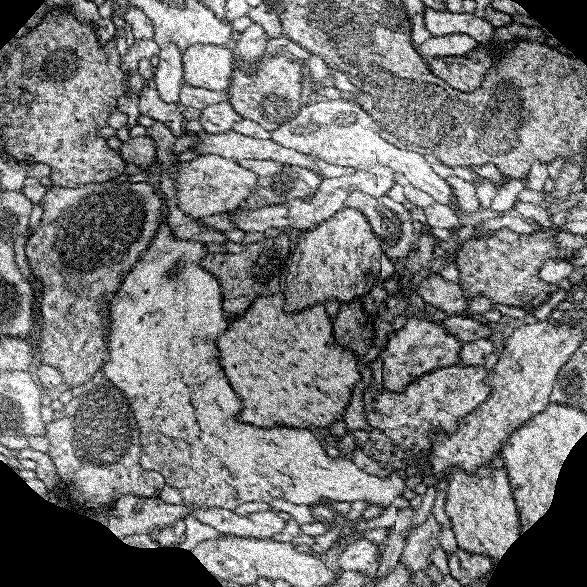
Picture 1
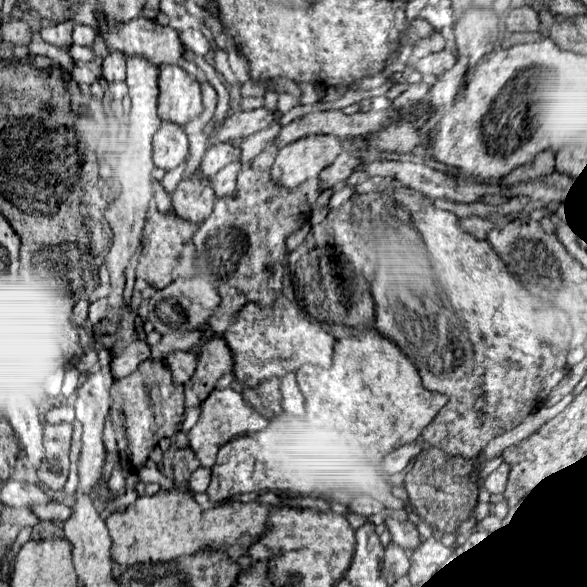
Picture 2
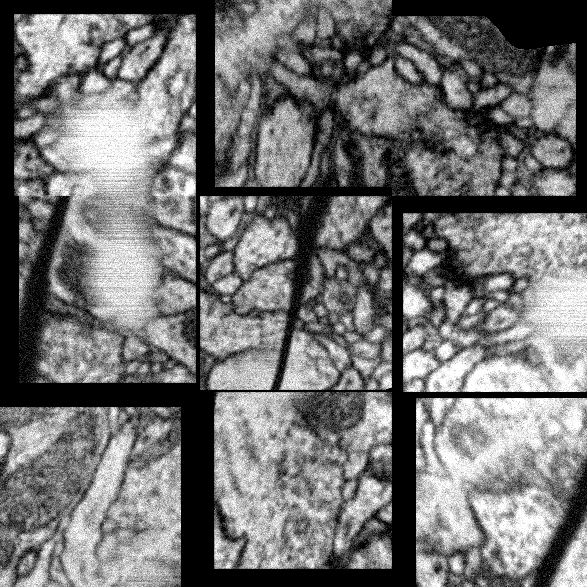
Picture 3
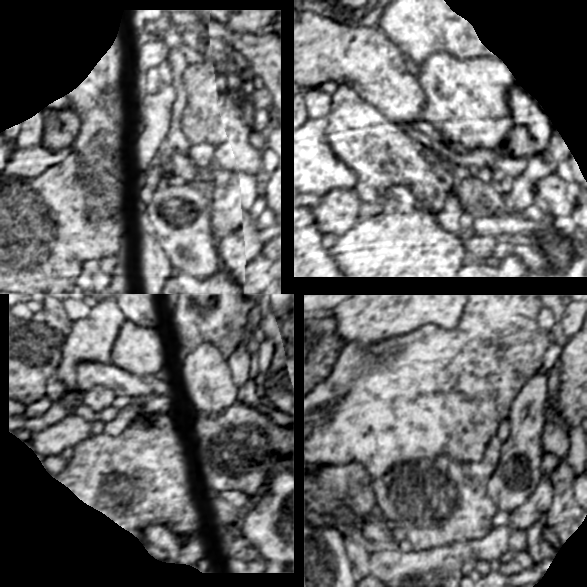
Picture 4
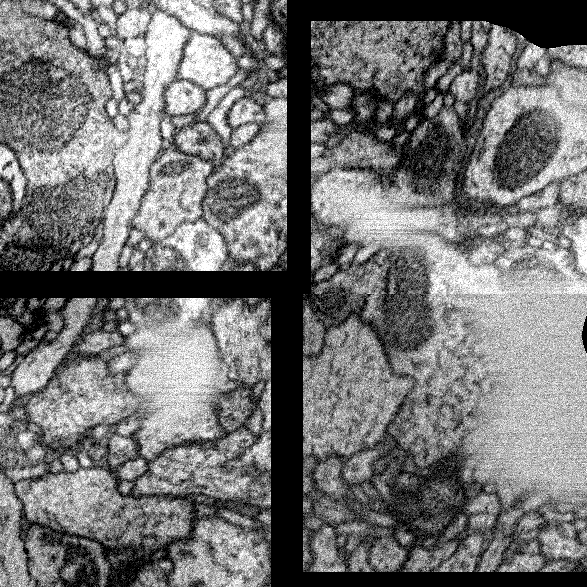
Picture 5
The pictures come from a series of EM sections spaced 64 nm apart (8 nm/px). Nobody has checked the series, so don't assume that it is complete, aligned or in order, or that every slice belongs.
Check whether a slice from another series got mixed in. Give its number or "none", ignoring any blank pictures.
none

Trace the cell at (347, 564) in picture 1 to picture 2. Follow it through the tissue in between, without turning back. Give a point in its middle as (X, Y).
(432, 555)

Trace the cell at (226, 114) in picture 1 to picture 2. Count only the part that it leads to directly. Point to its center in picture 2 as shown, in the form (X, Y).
(219, 155)

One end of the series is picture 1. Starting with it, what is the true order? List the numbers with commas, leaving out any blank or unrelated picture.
1, 3, 4, 5, 2

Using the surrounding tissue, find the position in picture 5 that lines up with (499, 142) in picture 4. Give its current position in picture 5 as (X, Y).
(318, 559)

